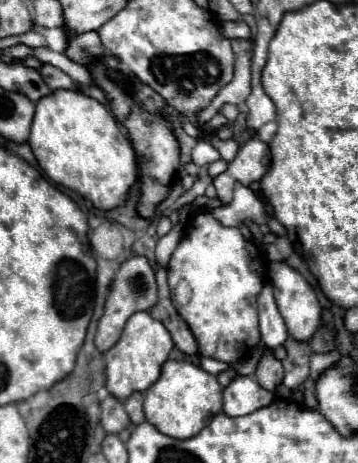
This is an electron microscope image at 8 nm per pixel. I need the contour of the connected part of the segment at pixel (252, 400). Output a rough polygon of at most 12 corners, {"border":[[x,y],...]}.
{"border":[[254,377],[224,387],[224,413],[248,415],[274,401]]}

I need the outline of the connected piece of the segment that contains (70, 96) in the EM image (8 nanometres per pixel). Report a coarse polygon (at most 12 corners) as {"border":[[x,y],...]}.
{"border":[[80,89],[36,103],[28,143],[54,183],[122,205],[136,153]]}

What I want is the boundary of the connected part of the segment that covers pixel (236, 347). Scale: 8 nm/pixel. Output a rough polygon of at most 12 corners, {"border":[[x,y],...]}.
{"border":[[210,211],[168,263],[200,355],[234,363],[260,341],[266,265]]}

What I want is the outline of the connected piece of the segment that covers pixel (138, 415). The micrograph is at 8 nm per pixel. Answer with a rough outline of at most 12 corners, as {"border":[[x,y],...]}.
{"border":[[132,393],[124,399],[124,409],[132,423],[144,421],[144,393]]}

